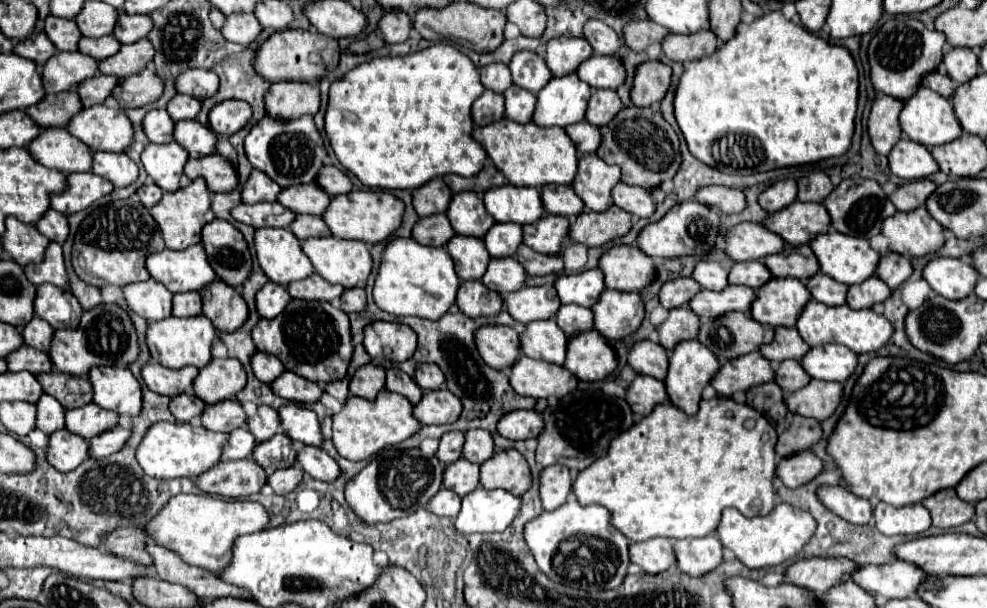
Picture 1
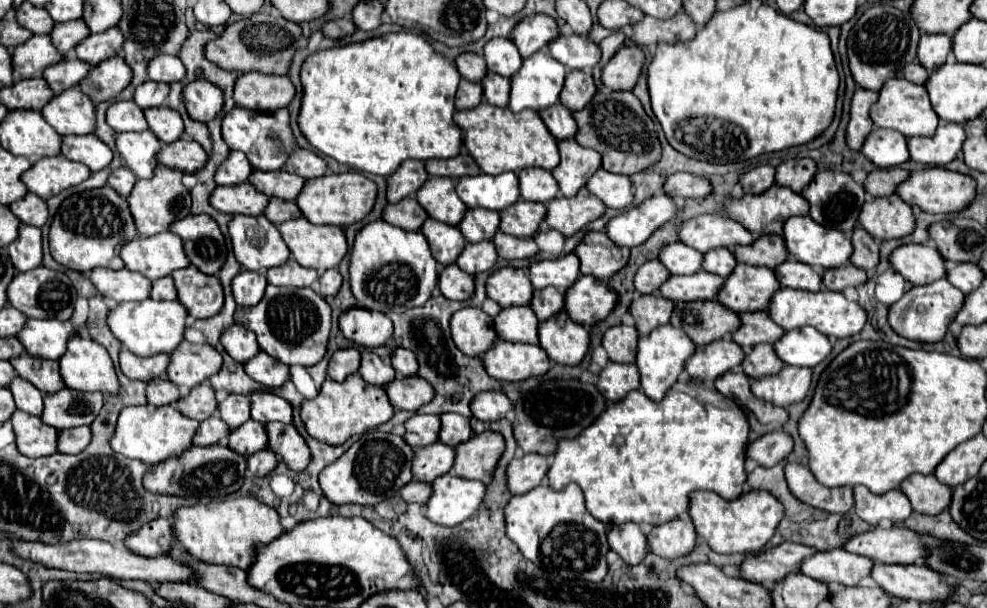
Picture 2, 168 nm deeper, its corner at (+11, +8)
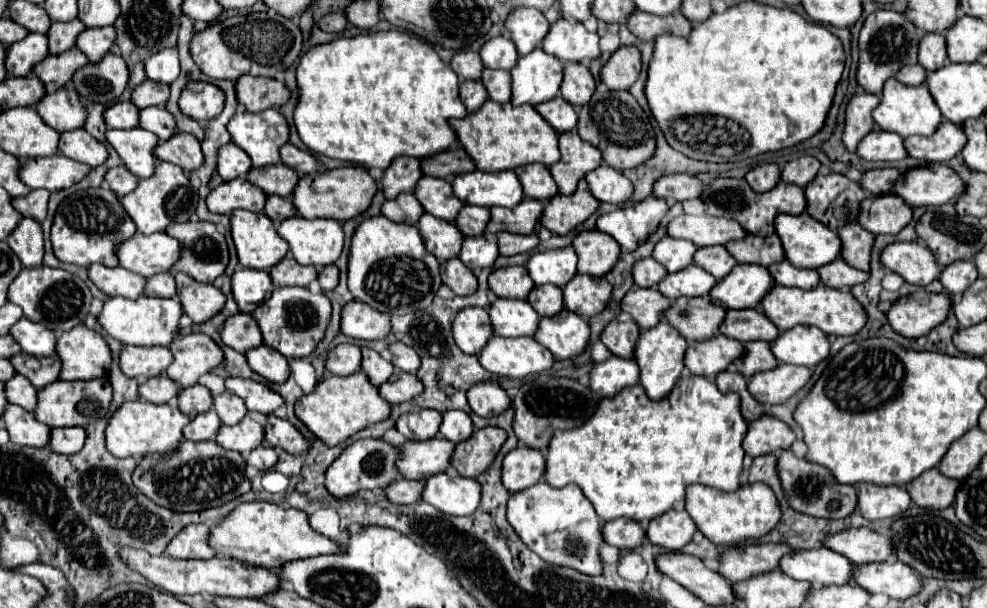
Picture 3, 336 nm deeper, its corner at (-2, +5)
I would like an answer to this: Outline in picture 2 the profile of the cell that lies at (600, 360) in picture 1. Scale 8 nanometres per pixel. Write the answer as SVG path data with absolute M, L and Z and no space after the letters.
M559 313L555 319L547 319L539 325L539 345L547 351L551 361L561 365L579 365L589 351L589 331L575 323L567 313Z

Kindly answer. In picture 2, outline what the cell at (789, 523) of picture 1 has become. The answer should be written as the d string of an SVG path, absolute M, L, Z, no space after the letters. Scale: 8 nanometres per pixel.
M701 491L691 495L689 515L695 523L697 535L703 537L713 551L733 555L761 551L785 517L785 507L767 491L747 491L735 501L725 501L711 491Z

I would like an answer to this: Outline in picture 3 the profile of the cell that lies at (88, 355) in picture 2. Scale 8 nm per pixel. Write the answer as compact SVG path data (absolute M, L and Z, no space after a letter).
M84 324L58 336L56 354L62 360L62 380L88 380L106 376L112 360L104 338Z

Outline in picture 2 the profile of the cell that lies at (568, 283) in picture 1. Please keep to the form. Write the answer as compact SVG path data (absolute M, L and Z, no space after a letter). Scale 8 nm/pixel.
M573 253L555 261L545 259L531 265L531 283L535 289L545 289L549 285L557 291L567 291L579 275L579 259Z

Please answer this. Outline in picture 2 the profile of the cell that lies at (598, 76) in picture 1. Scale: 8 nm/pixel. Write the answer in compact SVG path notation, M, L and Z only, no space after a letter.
M561 35L561 39L551 41L549 51L569 71L573 69L587 71L601 61L599 45L593 43L589 37L583 39L581 35Z

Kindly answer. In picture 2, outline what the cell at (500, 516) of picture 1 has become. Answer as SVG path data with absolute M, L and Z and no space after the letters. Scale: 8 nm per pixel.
M447 473L433 481L433 495L425 507L425 517L437 525L455 527L479 513L485 495L485 483Z

